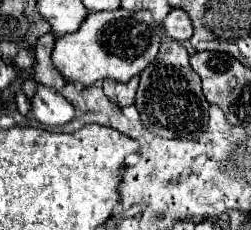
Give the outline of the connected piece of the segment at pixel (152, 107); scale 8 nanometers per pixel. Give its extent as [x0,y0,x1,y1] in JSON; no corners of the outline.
[136,39,208,139]

